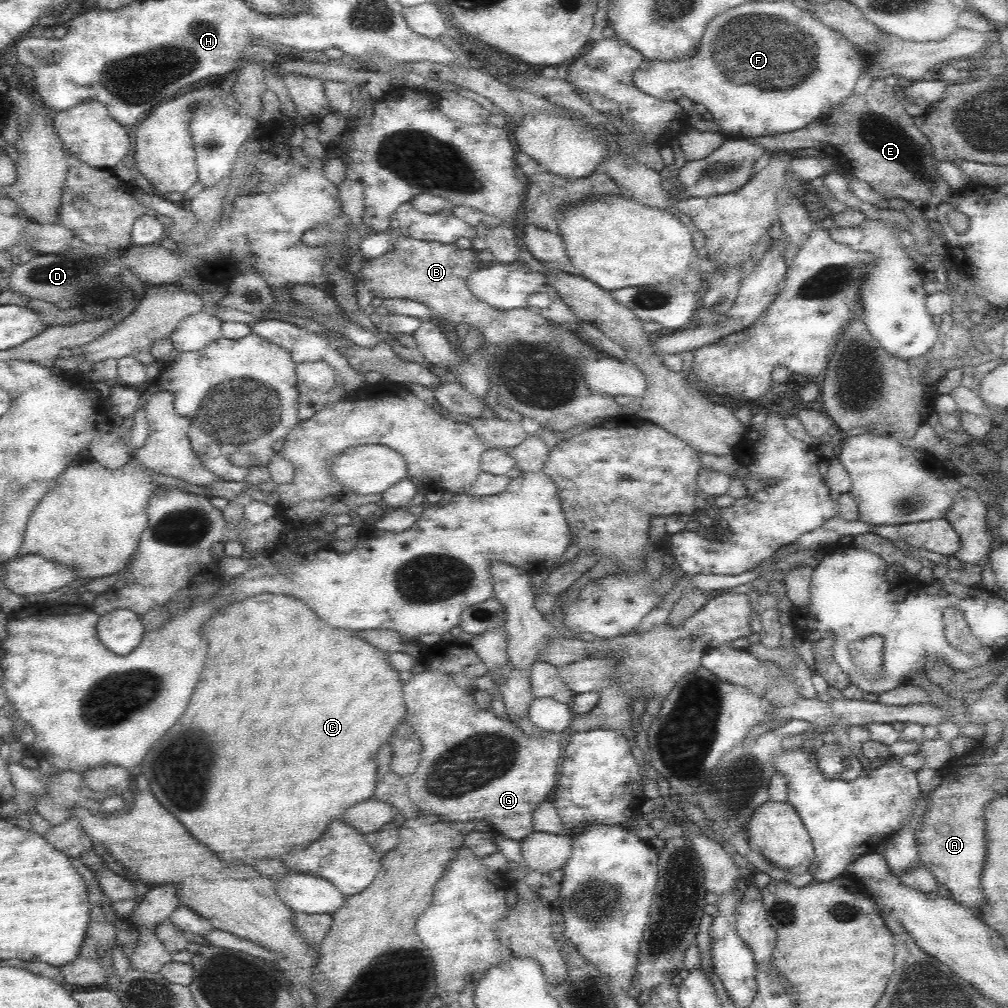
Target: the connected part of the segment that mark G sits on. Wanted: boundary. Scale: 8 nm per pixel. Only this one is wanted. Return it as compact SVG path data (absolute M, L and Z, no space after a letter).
M424 671L420 674L413 675L403 684L403 697L407 708L407 715L405 720L411 725L411 728L416 732L421 741L420 762L417 769L406 776L407 791L412 802L419 810L424 812L431 812L436 816L441 816L450 822L461 826L468 821L487 820L492 824L492 831L500 834L510 840L521 841L524 840L531 832L534 832L533 827L533 812L535 808L546 800L546 795L554 790L557 785L558 773L560 771L561 761L563 757L563 745L560 742L551 741L546 736L542 738L533 738L526 735L521 729L518 729L512 721L504 717L496 717L493 712L487 709L481 709L474 699L474 691L469 688L464 688L456 685L450 675L444 672L428 672Z

